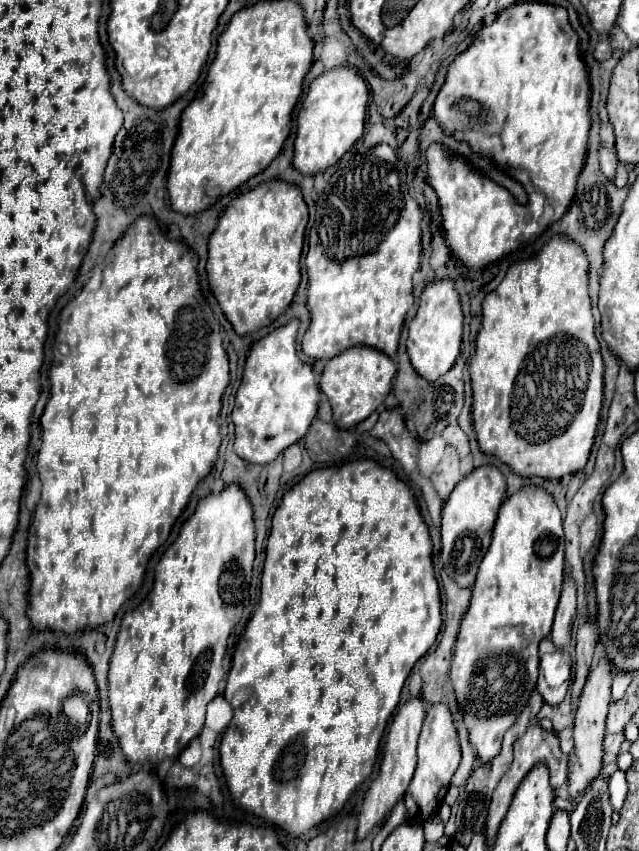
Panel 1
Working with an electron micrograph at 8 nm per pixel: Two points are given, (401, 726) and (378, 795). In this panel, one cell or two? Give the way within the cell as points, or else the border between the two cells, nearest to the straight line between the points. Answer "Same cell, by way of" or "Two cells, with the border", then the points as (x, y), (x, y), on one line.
Same cell, by way of (401, 760), (387, 789)

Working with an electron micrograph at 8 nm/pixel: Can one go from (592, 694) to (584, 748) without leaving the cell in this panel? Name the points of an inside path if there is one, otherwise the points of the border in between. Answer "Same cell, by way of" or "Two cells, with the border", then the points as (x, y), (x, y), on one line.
Same cell, by way of (584, 731)

